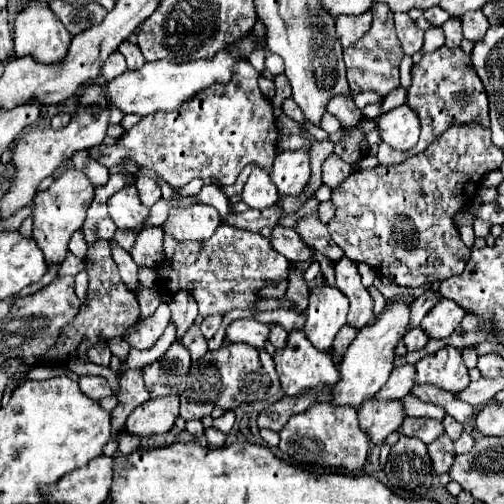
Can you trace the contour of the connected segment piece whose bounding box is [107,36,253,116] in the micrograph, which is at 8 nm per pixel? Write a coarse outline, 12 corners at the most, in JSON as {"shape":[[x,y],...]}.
{"shape":[[253,38],[211,60],[145,62],[107,82],[123,114],[171,112],[227,84]]}

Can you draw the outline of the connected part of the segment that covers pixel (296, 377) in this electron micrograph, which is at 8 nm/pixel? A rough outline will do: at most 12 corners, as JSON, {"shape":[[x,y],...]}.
{"shape":[[301,330],[273,354],[289,396],[333,386],[339,370]]}

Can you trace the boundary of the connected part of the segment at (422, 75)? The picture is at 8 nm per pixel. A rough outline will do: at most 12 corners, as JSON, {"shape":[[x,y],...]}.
{"shape":[[441,46],[413,66],[407,104],[421,138],[489,126],[487,94],[465,50]]}

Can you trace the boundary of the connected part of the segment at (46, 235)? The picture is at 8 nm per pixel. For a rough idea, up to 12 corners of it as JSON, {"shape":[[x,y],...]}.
{"shape":[[65,170],[33,200],[33,238],[61,264],[95,186]]}

